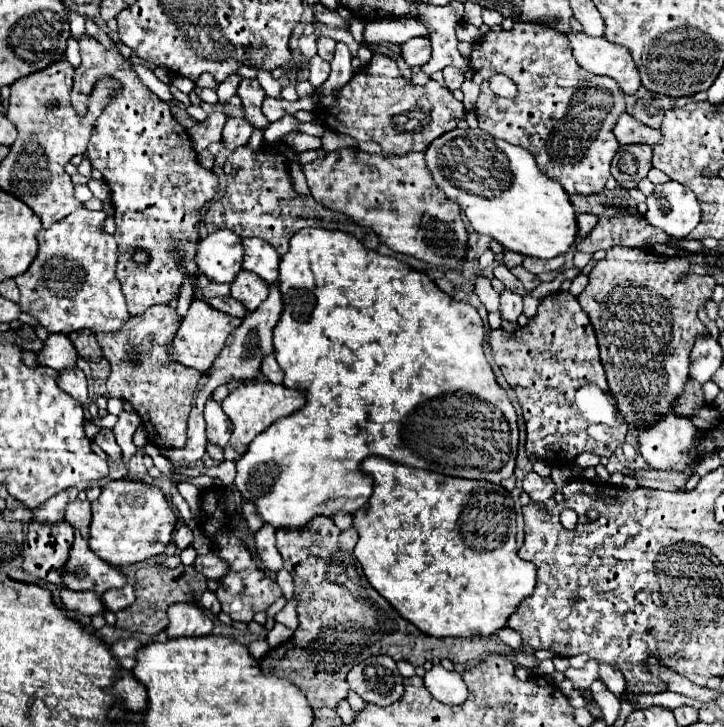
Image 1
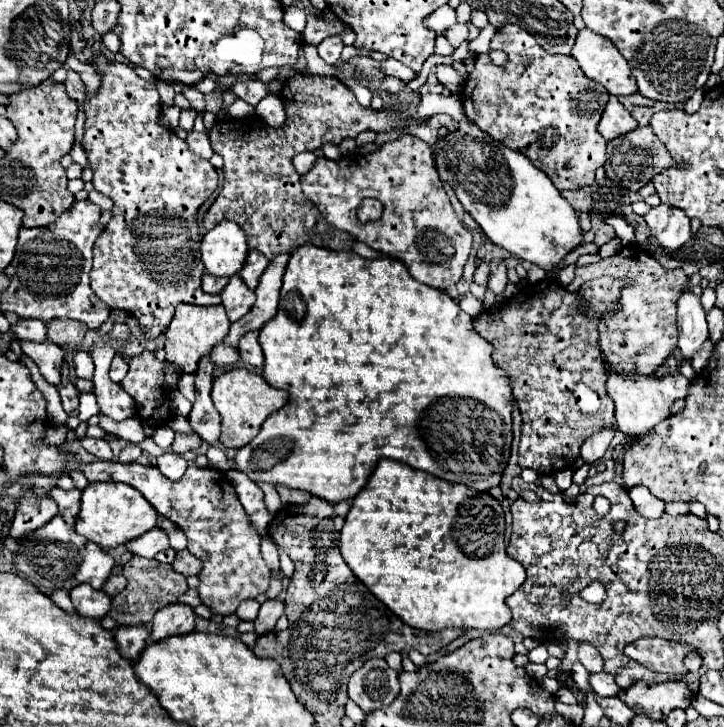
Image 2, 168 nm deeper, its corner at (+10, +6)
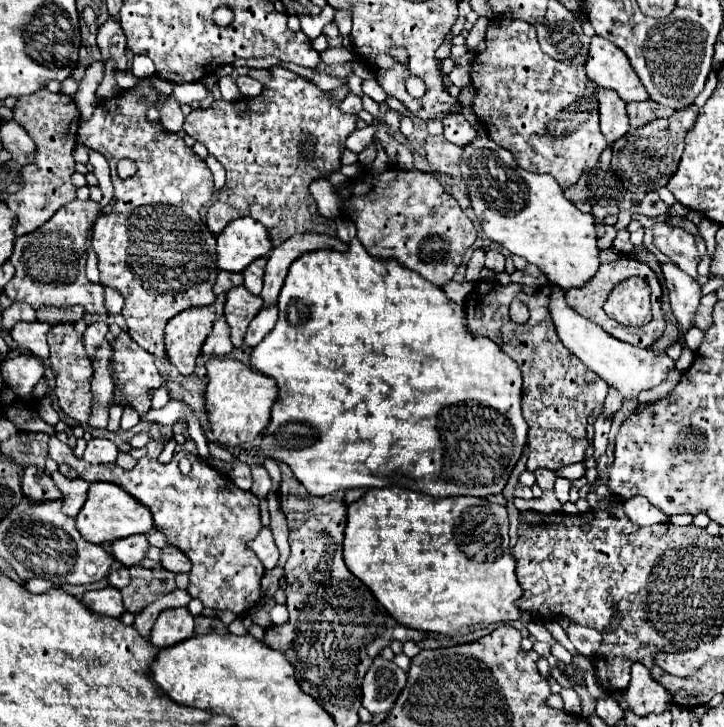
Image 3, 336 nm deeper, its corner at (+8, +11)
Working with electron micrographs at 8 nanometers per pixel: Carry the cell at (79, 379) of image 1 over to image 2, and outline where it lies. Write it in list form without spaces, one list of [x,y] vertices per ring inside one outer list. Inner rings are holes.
[[[20,341],[22,351],[38,365],[42,377],[50,385],[60,385],[60,367],[64,363],[64,351],[58,345],[52,345],[52,341]]]

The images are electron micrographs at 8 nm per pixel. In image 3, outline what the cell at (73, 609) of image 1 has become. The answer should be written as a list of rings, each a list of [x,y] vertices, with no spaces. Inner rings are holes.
[[[106,586],[102,590],[90,590],[82,596],[82,602],[86,604],[86,608],[98,616],[114,616],[118,618],[124,612],[122,606],[122,596],[120,590]]]

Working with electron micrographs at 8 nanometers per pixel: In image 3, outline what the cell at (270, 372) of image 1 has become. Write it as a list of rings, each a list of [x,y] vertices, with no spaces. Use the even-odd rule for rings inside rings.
[[[268,306],[268,308],[262,308],[256,318],[250,322],[248,326],[248,332],[244,336],[244,344],[254,348],[254,344],[258,344],[276,324],[276,318],[278,318],[278,308],[276,306]]]

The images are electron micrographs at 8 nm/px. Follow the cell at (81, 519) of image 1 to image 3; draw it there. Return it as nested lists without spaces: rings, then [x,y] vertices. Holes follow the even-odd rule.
[[[54,472],[52,474],[52,480],[54,484],[60,488],[60,492],[64,494],[64,506],[62,506],[62,512],[66,516],[76,516],[80,512],[80,508],[84,506],[86,502],[86,496],[88,496],[88,482],[86,480],[80,480],[80,478],[66,478],[62,476],[60,472]]]

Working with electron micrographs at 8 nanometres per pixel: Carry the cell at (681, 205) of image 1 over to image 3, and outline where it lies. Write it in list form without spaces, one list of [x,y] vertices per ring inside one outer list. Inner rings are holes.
[[[664,220],[652,226],[652,236],[654,236],[654,246],[662,254],[666,254],[686,274],[690,274],[692,278],[698,278],[696,266],[700,262],[700,254],[696,250],[696,242],[692,234]]]

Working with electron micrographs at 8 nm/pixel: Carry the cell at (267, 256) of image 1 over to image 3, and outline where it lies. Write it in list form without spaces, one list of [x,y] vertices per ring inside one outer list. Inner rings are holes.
[[[262,256],[262,258],[254,260],[254,264],[250,264],[250,266],[242,272],[242,276],[244,276],[244,286],[246,286],[246,290],[250,290],[252,294],[260,294],[260,290],[262,290],[262,276],[264,276],[264,266],[266,266],[266,262],[268,262],[268,258]]]

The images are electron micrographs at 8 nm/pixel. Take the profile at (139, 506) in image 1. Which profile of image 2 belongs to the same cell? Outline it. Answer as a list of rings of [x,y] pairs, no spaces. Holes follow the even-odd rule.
[[[90,483],[82,493],[82,509],[74,529],[102,549],[112,549],[128,543],[132,537],[144,535],[148,529],[156,527],[156,521],[156,509],[148,505],[140,491],[120,483]]]

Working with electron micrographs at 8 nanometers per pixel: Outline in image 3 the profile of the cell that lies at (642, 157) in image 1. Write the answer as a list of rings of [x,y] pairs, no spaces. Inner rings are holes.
[[[690,104],[686,108],[676,110],[670,118],[656,118],[642,128],[632,128],[626,136],[612,144],[612,170],[620,176],[622,184],[630,192],[652,192],[664,188],[670,176],[676,172],[682,150],[684,150],[684,134],[694,126],[698,116],[698,106]]]

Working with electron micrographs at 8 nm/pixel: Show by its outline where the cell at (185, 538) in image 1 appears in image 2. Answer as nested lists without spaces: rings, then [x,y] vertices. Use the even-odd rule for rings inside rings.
[[[154,527],[148,533],[144,533],[144,535],[136,537],[136,539],[132,539],[132,541],[128,541],[124,547],[132,555],[146,557],[146,559],[154,559],[156,553],[160,553],[162,549],[168,547],[168,541],[166,541],[164,531],[160,531],[158,527]]]

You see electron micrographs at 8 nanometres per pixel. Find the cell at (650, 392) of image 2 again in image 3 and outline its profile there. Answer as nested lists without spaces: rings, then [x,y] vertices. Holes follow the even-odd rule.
[[[552,286],[552,296],[550,296],[550,314],[552,314],[552,320],[556,324],[562,344],[566,344],[566,348],[574,356],[578,356],[592,372],[602,376],[602,380],[606,380],[608,386],[616,388],[620,392],[620,396],[624,396],[624,400],[638,398],[640,392],[662,384],[666,380],[666,376],[676,368],[674,360],[668,358],[666,354],[654,354],[652,350],[636,348],[632,344],[616,340],[614,336],[604,332],[594,322],[582,318],[578,312],[574,312],[566,304],[564,292],[554,286]]]

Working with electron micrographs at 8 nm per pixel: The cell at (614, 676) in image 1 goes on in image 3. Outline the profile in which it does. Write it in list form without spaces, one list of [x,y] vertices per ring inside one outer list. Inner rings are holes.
[[[570,624],[566,628],[566,634],[572,640],[574,648],[584,656],[596,654],[600,644],[602,644],[602,638],[604,638],[598,630],[592,630],[588,626],[578,626],[578,624]]]

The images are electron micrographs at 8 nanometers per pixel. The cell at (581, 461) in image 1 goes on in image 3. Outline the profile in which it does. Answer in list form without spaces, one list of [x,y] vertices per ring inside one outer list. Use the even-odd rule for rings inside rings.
[[[610,388],[610,394],[608,394],[606,402],[604,402],[604,408],[602,408],[602,414],[600,416],[612,420],[618,414],[620,408],[622,408],[622,398],[620,398],[620,394],[614,388]]]

